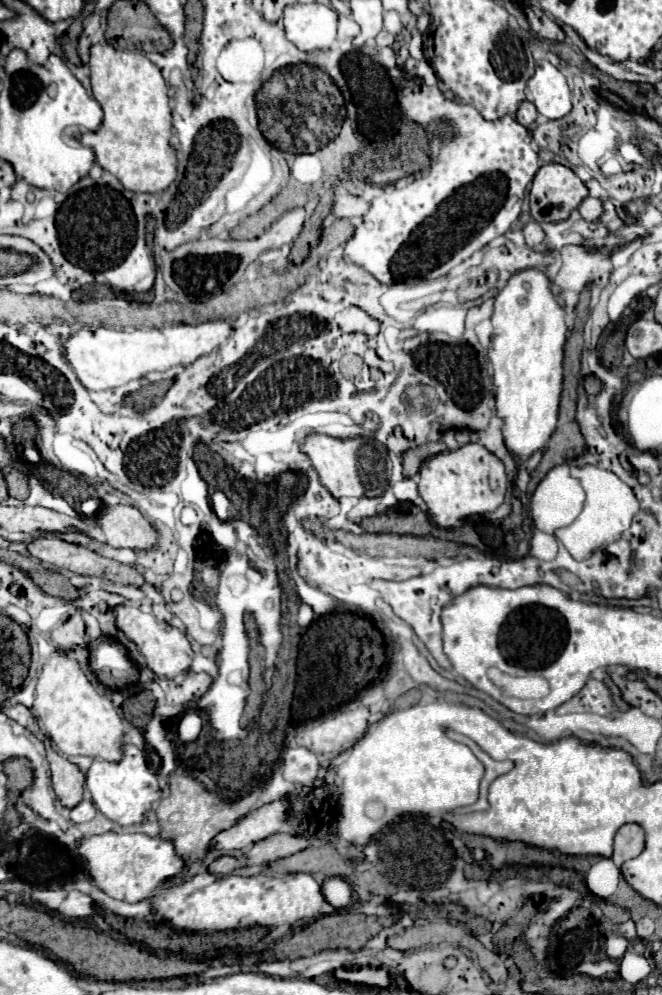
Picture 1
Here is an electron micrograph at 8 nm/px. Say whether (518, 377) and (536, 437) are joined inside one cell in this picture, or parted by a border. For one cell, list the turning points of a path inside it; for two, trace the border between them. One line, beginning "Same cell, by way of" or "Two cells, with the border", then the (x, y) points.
Same cell, by way of (538, 420)

